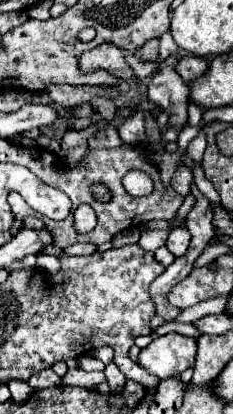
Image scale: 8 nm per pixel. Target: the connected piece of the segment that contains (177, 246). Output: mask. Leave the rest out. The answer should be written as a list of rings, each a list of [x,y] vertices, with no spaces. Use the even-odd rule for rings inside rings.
[[[185,225],[175,227],[175,229],[171,229],[171,233],[169,233],[167,249],[169,249],[175,257],[181,257],[181,255],[185,255],[185,253],[187,253],[189,241],[191,241],[191,235],[189,235],[187,227],[185,227]]]

